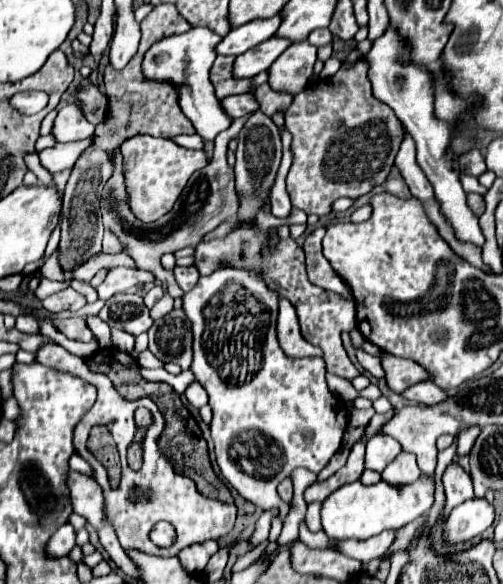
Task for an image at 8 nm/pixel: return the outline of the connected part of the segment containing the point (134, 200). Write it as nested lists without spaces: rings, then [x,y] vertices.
[[[145,134],[127,138],[123,142],[121,154],[123,154],[123,178],[125,178],[125,190],[127,190],[127,204],[133,216],[143,224],[157,222],[161,216],[165,216],[179,200],[191,174],[209,164],[203,150],[189,150],[175,144],[173,140],[145,136]]]

